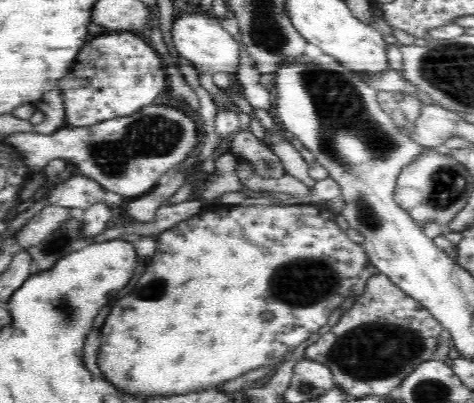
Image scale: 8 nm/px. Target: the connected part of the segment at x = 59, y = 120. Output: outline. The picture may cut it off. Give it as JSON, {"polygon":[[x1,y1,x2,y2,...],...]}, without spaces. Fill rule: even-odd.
{"polygon":[[53,89,43,95,41,101,37,101,37,109,45,113,43,123,33,127,33,133,51,135,65,125,66,109,61,90]]}

